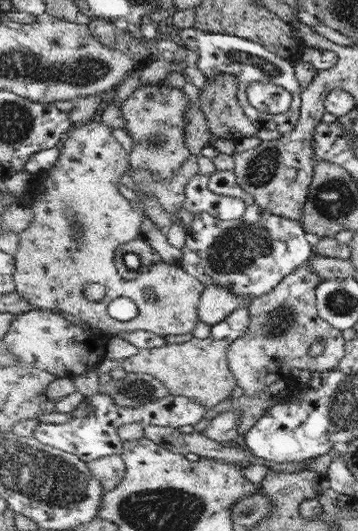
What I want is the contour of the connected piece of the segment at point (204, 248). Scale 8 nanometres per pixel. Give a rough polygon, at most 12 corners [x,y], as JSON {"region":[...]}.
{"region":[[233,171],[208,180],[246,206],[195,214],[179,265],[205,287],[268,294],[314,252]]}

